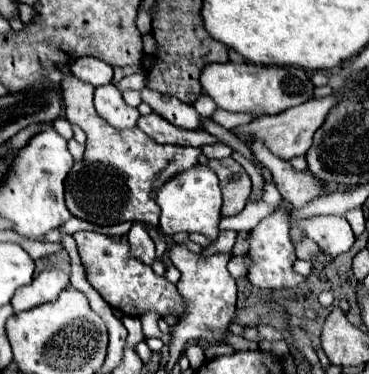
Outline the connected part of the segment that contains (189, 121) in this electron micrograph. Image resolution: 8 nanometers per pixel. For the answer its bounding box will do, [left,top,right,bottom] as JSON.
[140,89,202,129]

